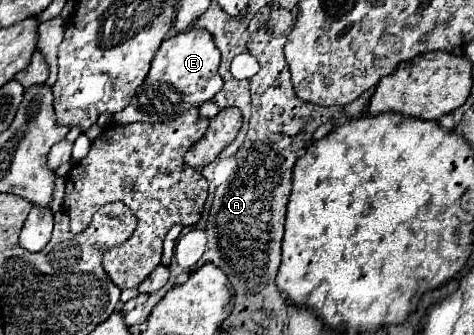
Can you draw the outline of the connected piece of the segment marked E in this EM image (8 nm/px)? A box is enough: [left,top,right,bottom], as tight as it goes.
[113,29,223,127]

